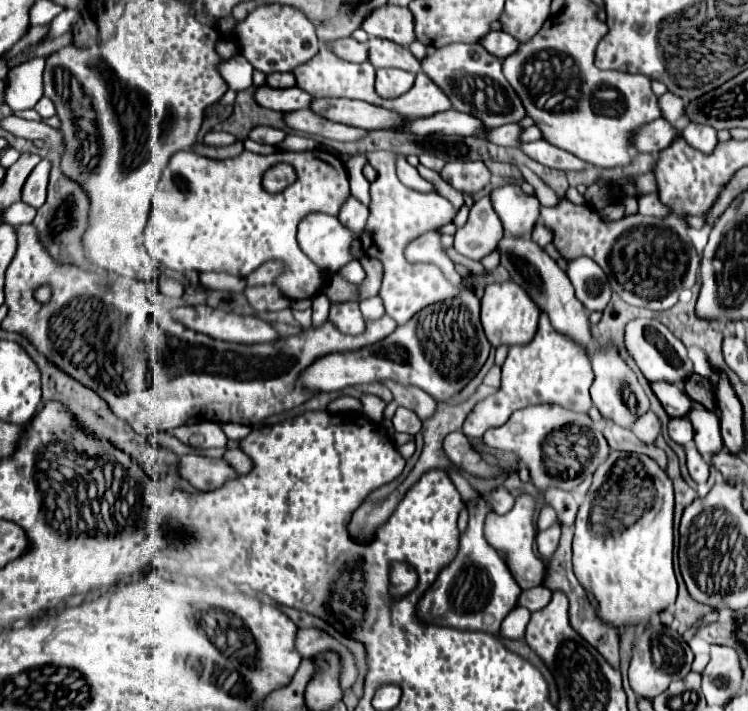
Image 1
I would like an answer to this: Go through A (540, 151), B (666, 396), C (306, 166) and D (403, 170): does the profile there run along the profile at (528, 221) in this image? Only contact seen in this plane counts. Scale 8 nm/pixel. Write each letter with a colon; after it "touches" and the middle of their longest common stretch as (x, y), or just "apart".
A: apart
B: apart
C: apart
D: apart

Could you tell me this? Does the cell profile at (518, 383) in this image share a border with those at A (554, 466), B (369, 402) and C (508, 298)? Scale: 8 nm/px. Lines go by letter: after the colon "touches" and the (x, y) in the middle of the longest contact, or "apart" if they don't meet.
A: touches (529, 406)
B: apart
C: touches (532, 337)

